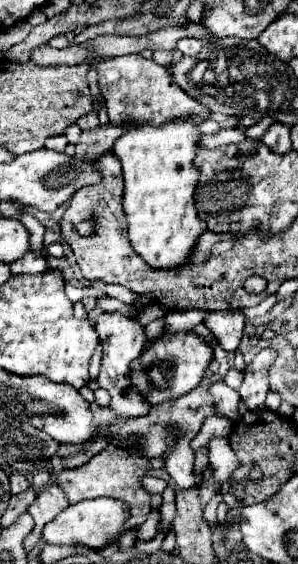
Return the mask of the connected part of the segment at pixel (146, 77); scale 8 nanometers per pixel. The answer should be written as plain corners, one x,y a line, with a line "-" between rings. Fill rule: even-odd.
141,55
109,57
99,59
95,67
99,73
99,89
107,101
109,121
115,125
123,123
123,119
141,119
153,125
161,125
163,121
169,121
173,117
185,117
191,113
199,113
209,119
209,111
173,81
167,67
161,67
151,59
145,59

